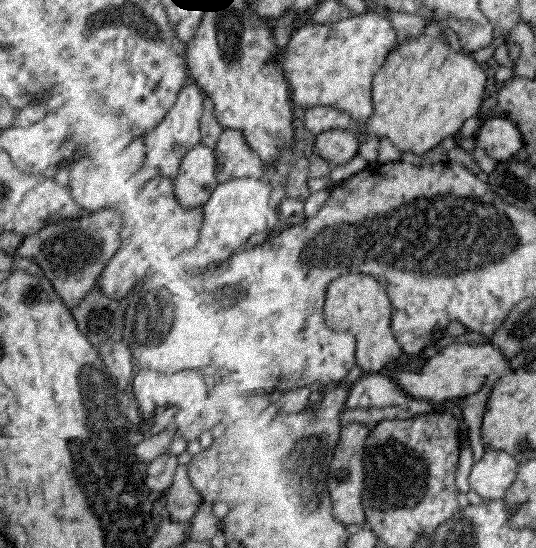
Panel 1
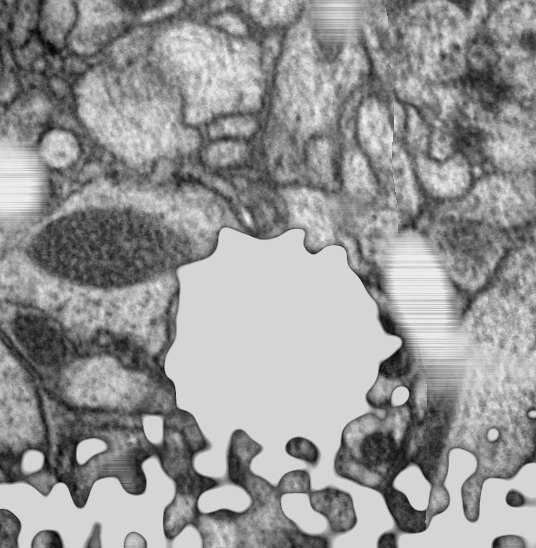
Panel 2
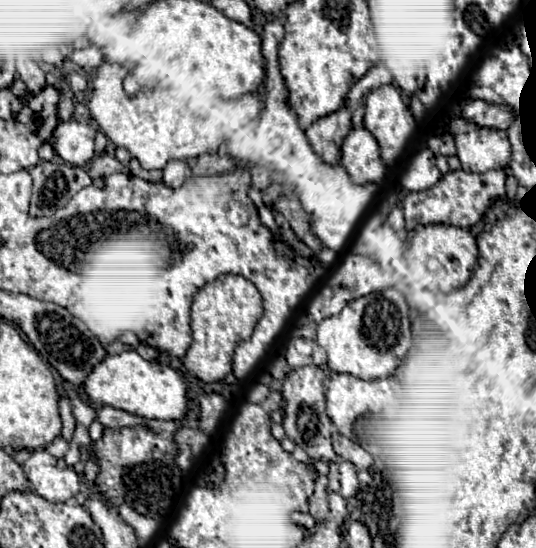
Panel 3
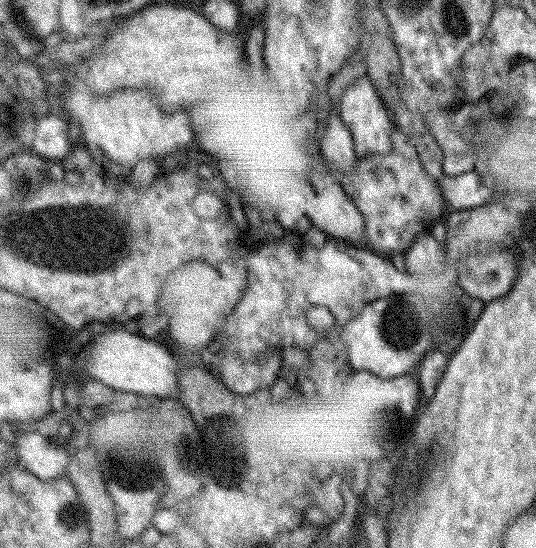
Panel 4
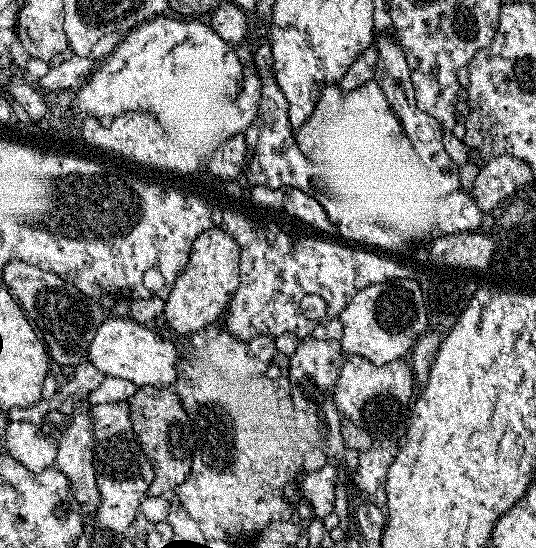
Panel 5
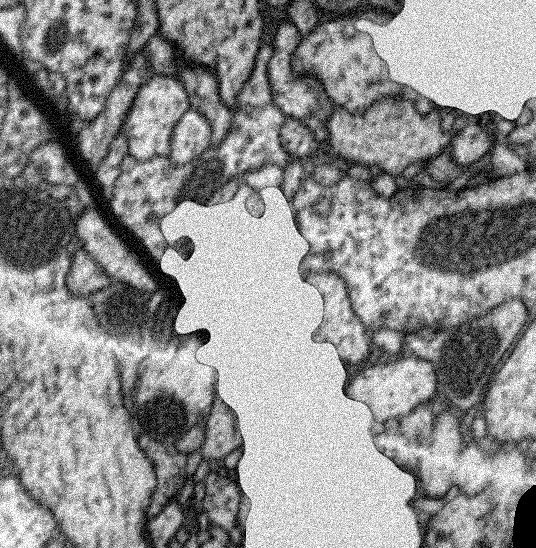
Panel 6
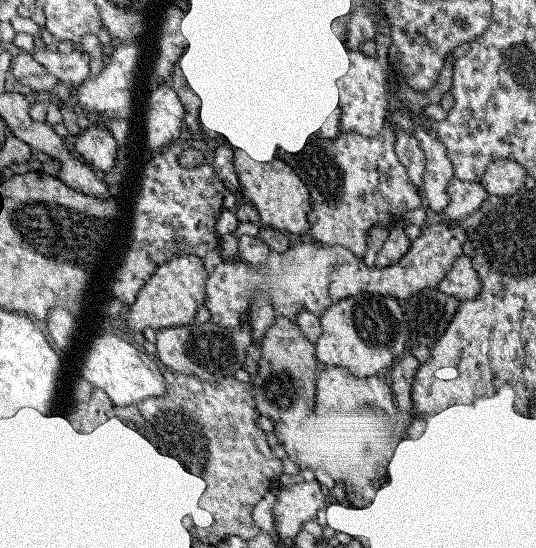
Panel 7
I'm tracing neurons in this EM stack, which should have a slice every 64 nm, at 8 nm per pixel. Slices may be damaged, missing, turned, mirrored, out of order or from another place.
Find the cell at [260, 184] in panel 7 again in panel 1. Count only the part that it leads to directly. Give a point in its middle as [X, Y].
[235, 210]

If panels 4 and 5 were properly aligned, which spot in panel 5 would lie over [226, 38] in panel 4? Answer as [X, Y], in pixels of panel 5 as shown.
[234, 49]

